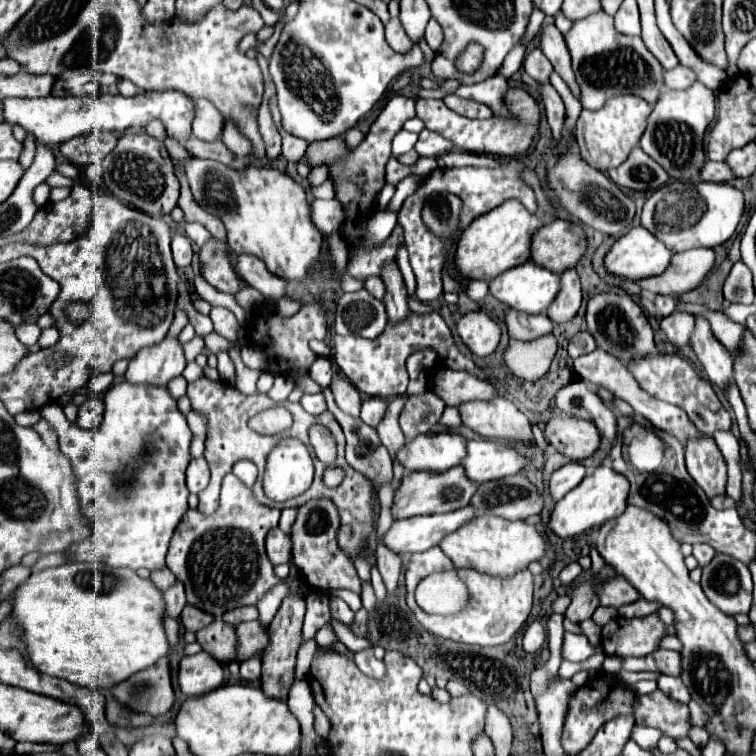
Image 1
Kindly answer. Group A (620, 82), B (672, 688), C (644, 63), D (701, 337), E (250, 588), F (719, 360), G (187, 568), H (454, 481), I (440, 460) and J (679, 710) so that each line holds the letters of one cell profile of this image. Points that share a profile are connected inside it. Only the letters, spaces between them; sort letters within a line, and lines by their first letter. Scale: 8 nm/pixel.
A C
B
D F
E G
H
I
J

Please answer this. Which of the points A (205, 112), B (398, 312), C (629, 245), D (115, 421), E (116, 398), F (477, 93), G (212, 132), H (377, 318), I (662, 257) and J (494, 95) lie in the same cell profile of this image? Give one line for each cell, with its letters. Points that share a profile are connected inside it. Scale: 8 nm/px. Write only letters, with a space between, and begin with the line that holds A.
A G
B
C I
D E
F J
H

